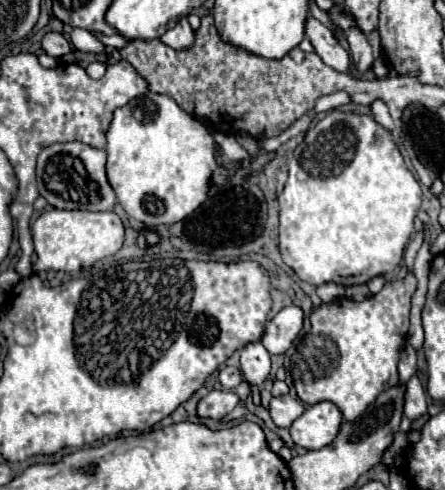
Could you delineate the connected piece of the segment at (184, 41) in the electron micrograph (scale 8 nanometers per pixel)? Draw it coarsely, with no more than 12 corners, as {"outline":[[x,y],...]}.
{"outline":[[187,18],[161,36],[161,42],[183,50],[193,44]]}

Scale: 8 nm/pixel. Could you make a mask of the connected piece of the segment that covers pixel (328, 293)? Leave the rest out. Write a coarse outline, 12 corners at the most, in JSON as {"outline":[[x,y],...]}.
{"outline":[[333,282],[317,288],[325,304],[345,296],[345,288]]}

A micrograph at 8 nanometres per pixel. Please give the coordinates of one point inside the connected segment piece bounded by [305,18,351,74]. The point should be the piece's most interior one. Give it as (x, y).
(327, 48)

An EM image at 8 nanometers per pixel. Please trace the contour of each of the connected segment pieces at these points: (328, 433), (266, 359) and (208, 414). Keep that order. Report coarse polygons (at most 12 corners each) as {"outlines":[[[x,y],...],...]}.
{"outlines":[[[317,402],[291,424],[297,446],[319,450],[337,438],[343,414]],[[261,342],[241,350],[241,372],[245,380],[267,380],[271,354]],[[211,390],[197,406],[201,418],[223,418],[239,402],[233,390]]]}

